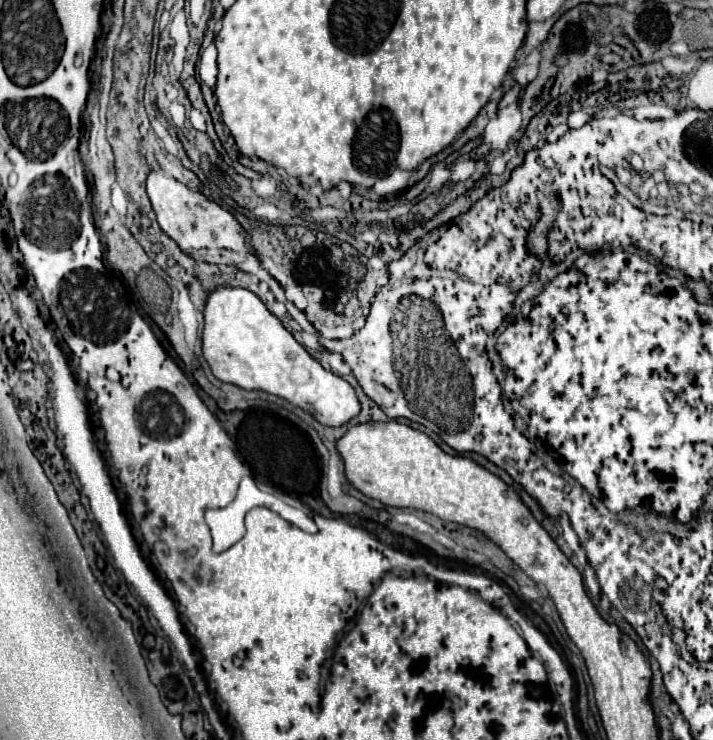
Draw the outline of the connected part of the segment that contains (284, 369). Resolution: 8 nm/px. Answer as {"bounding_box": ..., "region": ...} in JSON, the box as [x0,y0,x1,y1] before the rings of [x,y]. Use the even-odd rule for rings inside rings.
{"bounding_box":[202,285,358,427],"region":[[[218,285],[206,299],[202,355],[216,379],[248,391],[266,391],[314,415],[322,425],[340,427],[358,415],[356,391],[342,377],[326,371],[274,317],[264,301],[244,287]]]}

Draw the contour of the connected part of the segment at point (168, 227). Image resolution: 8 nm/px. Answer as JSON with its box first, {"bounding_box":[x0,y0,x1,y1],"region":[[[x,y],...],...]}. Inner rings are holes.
{"bounding_box":[146,171,288,303],"region":[[[152,171],[148,175],[146,189],[148,189],[148,197],[152,201],[152,207],[154,207],[154,213],[162,231],[170,239],[174,239],[186,255],[194,257],[196,261],[236,265],[238,269],[266,281],[270,285],[270,291],[276,295],[276,299],[282,303],[288,303],[280,283],[264,267],[260,267],[260,259],[256,257],[256,253],[246,249],[248,233],[244,231],[244,227],[236,221],[232,213],[228,213],[218,203],[204,197],[200,191],[192,191],[188,185],[176,181],[170,175],[164,175],[162,171]]]}

